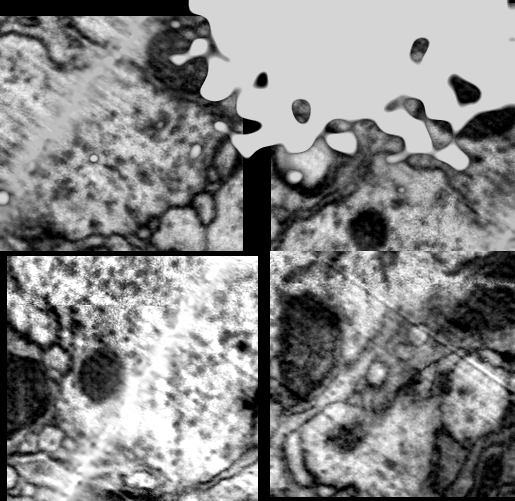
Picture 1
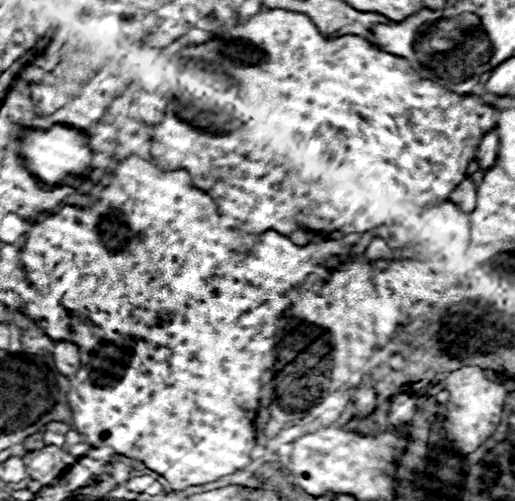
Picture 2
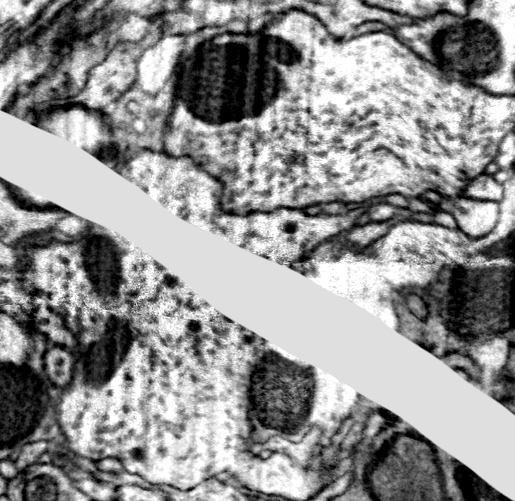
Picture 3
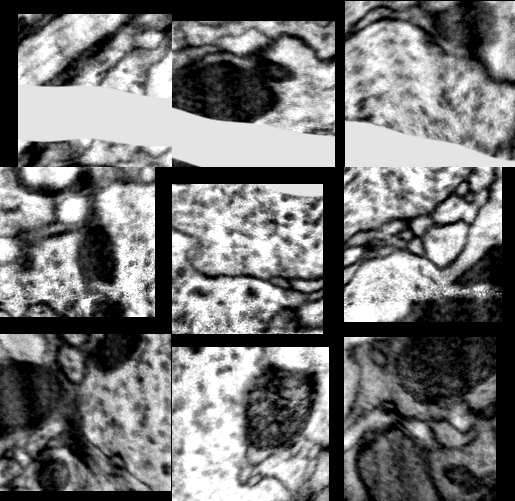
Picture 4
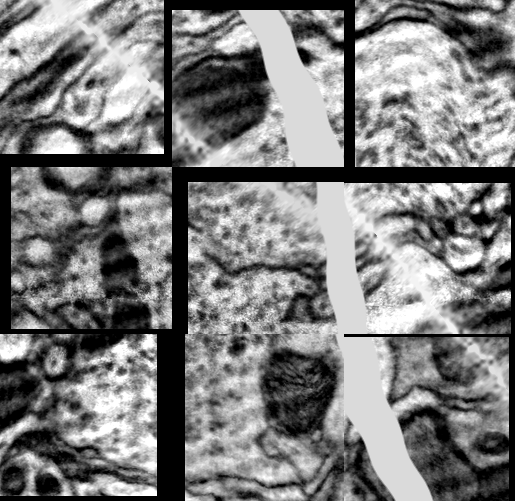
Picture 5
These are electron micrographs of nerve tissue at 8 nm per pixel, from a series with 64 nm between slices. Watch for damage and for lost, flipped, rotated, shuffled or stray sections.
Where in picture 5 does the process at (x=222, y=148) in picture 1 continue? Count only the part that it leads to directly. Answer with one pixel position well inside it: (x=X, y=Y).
(x=497, y=199)

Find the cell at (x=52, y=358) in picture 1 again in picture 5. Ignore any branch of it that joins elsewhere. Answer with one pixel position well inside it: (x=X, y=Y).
(x=55, y=359)

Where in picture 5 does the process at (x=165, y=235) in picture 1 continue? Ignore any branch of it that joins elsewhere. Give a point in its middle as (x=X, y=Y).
(x=460, y=253)

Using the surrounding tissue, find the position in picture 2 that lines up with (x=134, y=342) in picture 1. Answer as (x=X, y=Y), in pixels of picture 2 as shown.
(x=138, y=335)

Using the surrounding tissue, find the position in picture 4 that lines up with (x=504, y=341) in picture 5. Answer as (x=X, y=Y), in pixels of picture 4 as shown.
(x=481, y=374)

